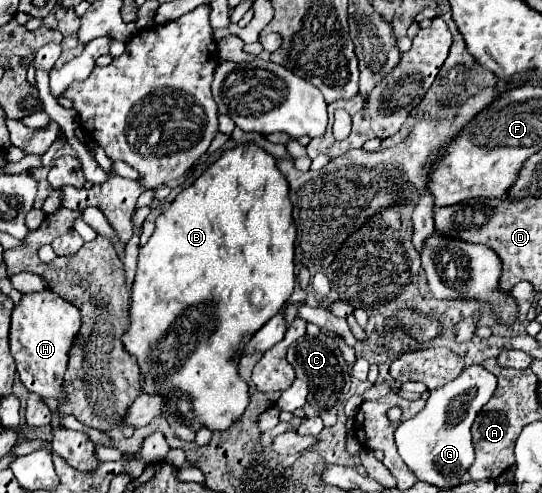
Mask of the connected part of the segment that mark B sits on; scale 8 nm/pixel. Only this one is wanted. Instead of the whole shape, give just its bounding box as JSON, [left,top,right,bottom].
[121,143,295,431]

